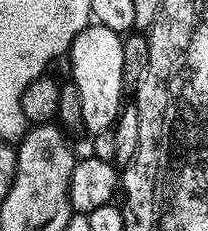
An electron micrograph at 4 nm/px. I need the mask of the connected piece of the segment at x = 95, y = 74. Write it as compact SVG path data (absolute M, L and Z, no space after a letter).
M89 24L67 51L72 62L72 77L79 92L81 105L81 126L89 136L113 129L117 114L123 105L121 89L125 86L125 46L122 35L111 32L111 28L103 28Z

